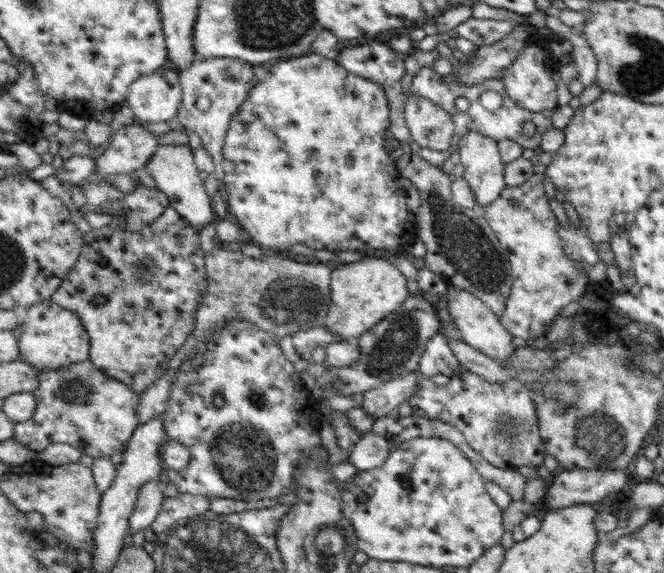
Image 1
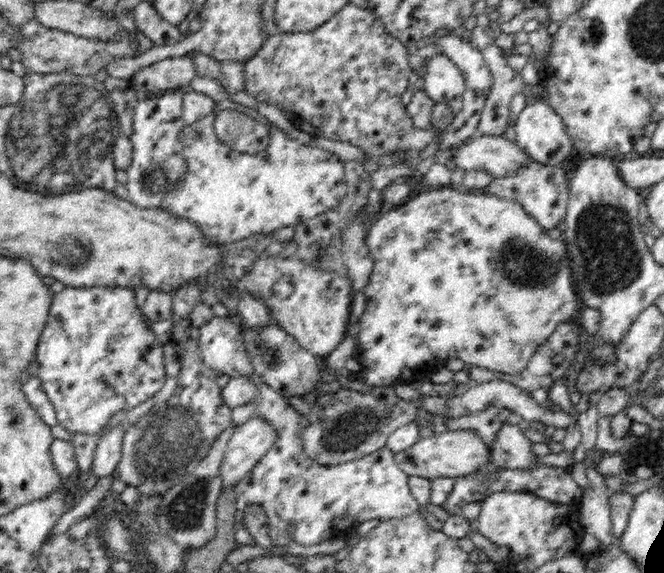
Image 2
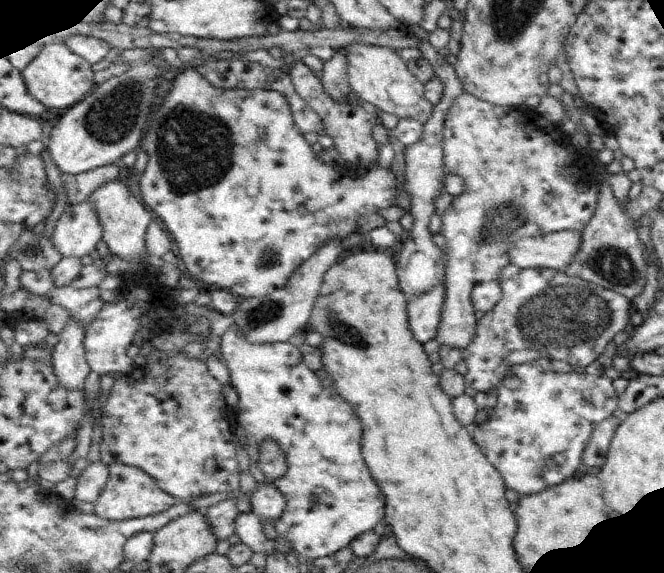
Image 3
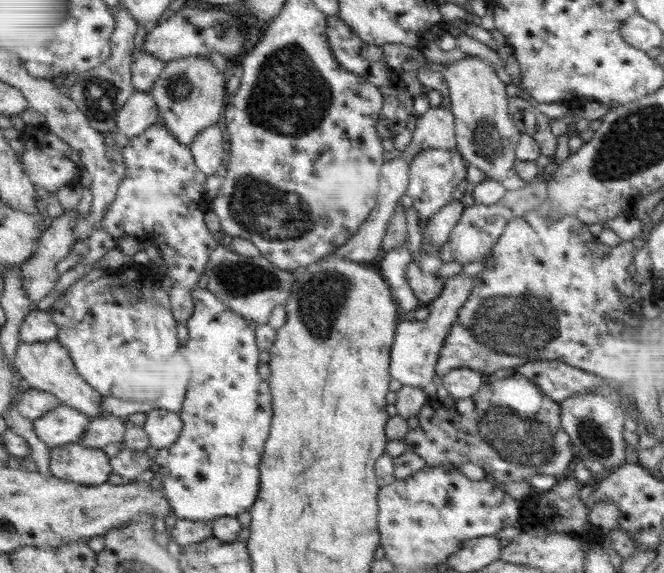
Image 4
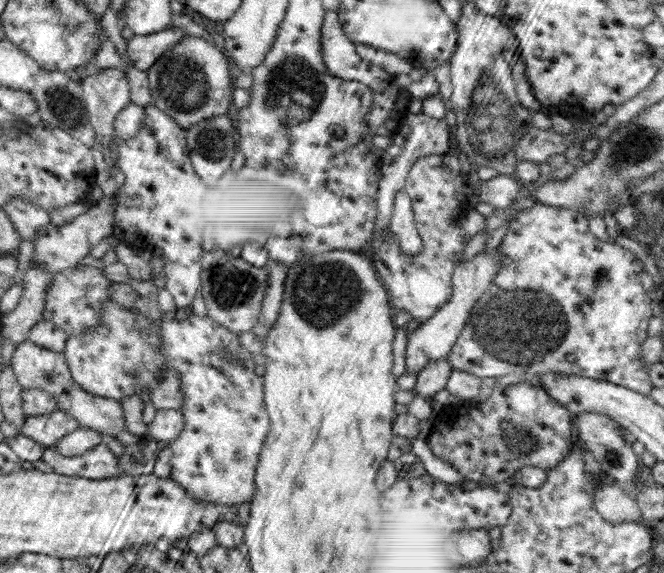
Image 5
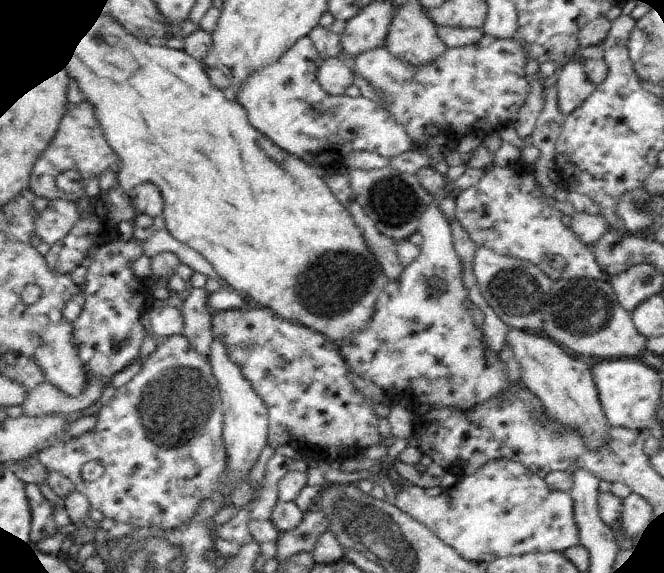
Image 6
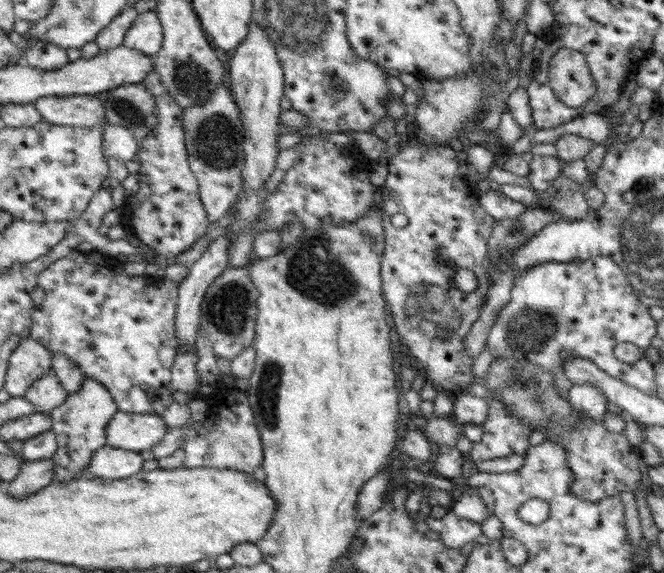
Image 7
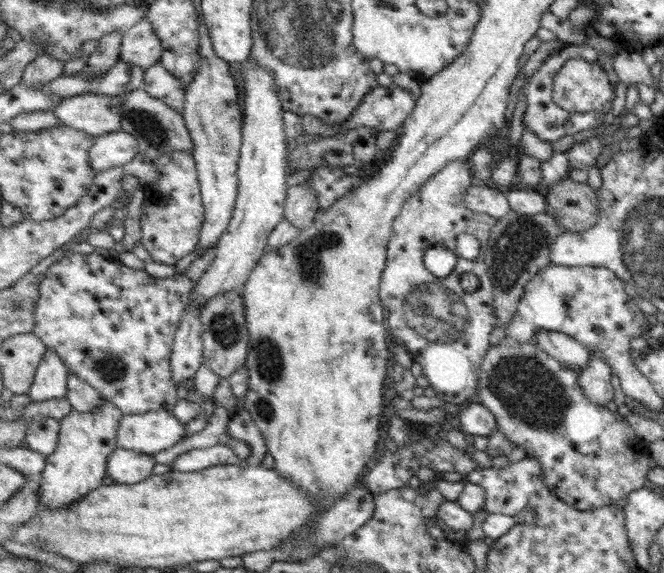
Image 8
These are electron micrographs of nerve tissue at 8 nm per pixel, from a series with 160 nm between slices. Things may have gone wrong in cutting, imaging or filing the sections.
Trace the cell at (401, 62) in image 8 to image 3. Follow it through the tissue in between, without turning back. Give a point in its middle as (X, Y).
(200, 6)

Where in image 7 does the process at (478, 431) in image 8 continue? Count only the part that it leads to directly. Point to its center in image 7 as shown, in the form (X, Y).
(468, 410)

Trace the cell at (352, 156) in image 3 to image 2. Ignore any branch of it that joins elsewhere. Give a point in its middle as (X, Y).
(499, 394)

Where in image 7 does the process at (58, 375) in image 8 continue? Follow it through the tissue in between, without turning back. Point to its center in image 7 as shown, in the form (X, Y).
(48, 395)

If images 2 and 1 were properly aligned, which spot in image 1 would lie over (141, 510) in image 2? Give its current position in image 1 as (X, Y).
(579, 446)

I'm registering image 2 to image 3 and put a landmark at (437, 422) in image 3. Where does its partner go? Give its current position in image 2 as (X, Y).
(160, 282)

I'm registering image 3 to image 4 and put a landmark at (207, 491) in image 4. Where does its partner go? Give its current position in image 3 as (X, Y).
(332, 526)

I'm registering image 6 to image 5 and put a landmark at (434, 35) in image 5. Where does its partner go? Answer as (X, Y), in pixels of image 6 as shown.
(457, 528)

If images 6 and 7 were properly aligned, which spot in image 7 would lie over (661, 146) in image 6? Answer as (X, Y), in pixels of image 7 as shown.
(11, 128)

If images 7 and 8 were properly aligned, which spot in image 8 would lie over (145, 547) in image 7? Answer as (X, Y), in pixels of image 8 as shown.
(145, 547)

